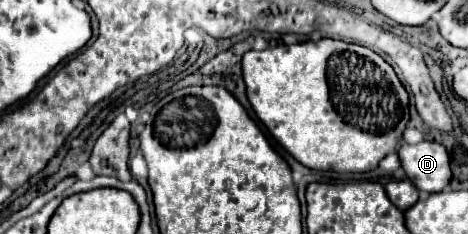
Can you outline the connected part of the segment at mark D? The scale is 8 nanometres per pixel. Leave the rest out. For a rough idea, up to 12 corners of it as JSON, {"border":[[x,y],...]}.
{"border":[[404,143],[398,149],[408,179],[426,193],[452,181],[440,143]]}

